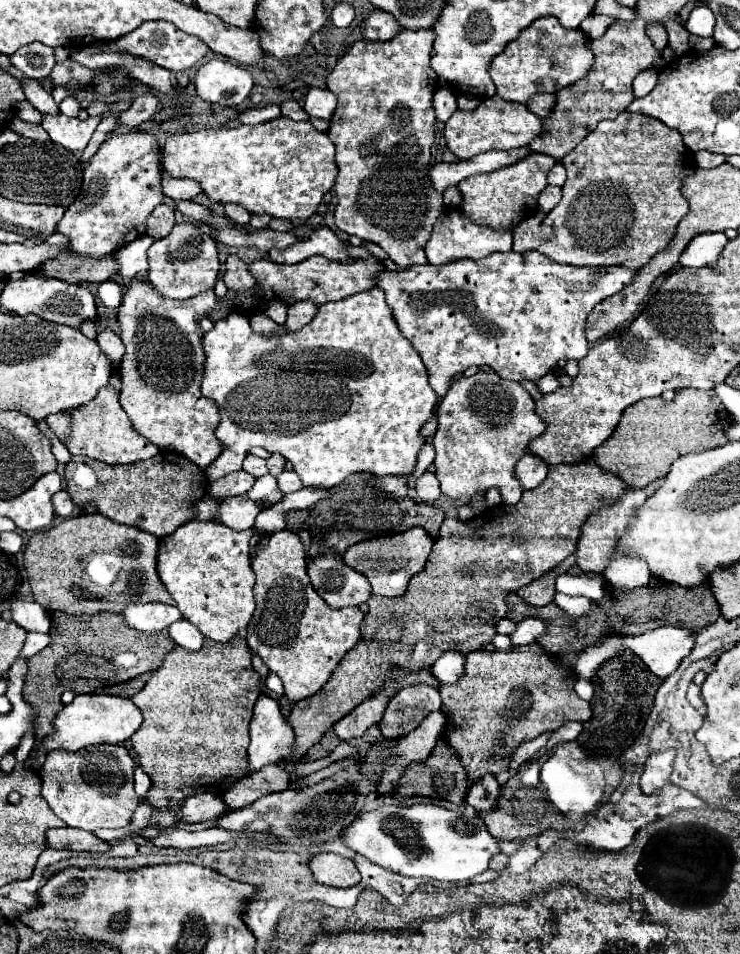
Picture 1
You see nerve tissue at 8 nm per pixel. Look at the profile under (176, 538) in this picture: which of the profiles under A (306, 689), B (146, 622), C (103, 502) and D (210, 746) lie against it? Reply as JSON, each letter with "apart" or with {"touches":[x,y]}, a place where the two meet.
{"A":{"touches":[252,592]},"B":{"touches":[179,611]},"C":{"touches":[176,529]},"D":{"touches":[219,640]}}

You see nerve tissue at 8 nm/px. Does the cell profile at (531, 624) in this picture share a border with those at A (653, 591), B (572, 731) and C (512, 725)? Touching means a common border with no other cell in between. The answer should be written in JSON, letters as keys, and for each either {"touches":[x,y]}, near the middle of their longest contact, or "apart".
{"A":{"touches":[540,620]},"B":"apart","C":{"touches":[525,645]}}

